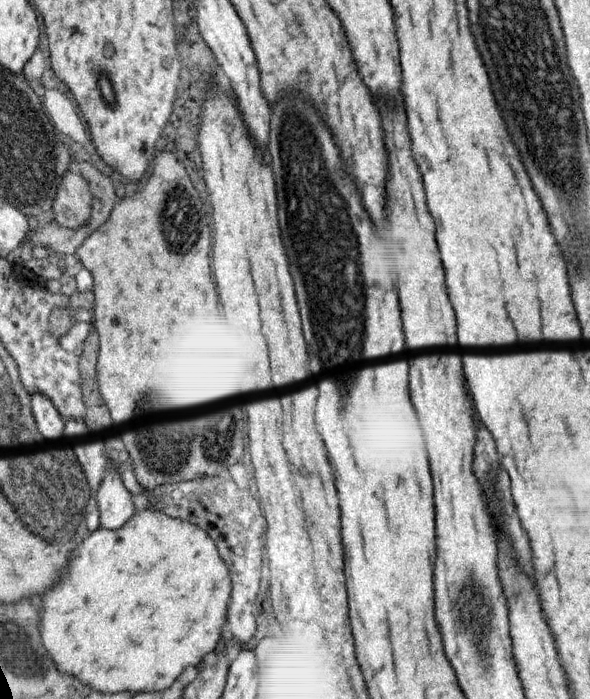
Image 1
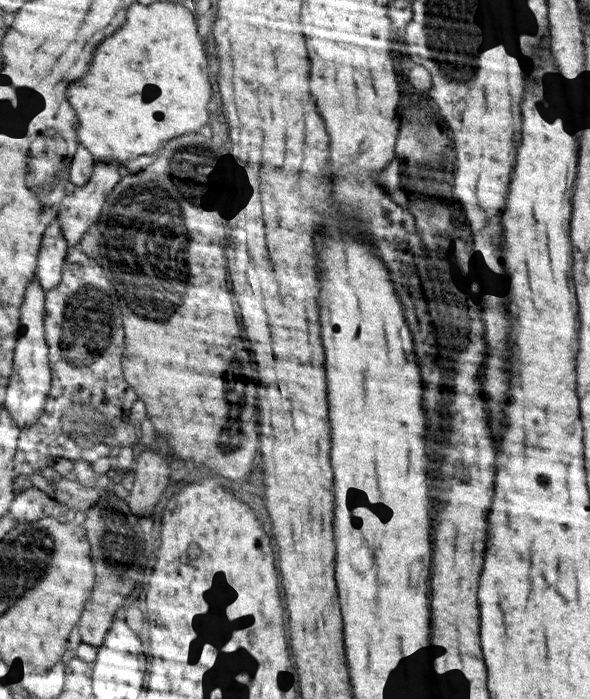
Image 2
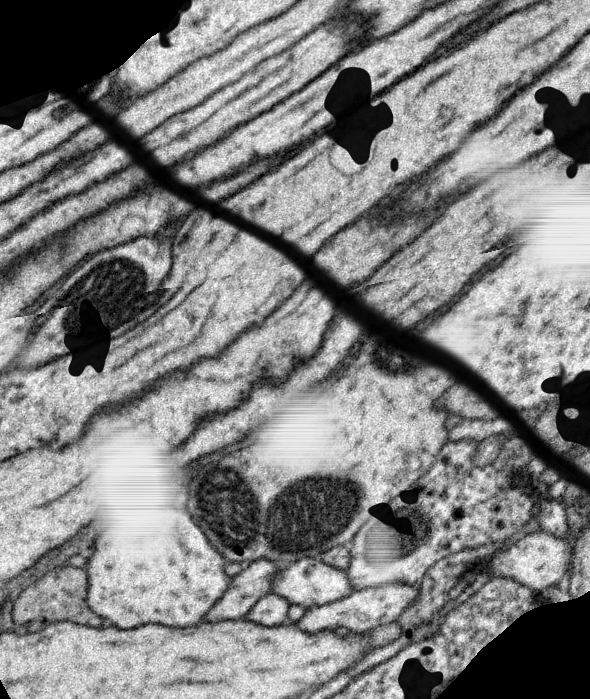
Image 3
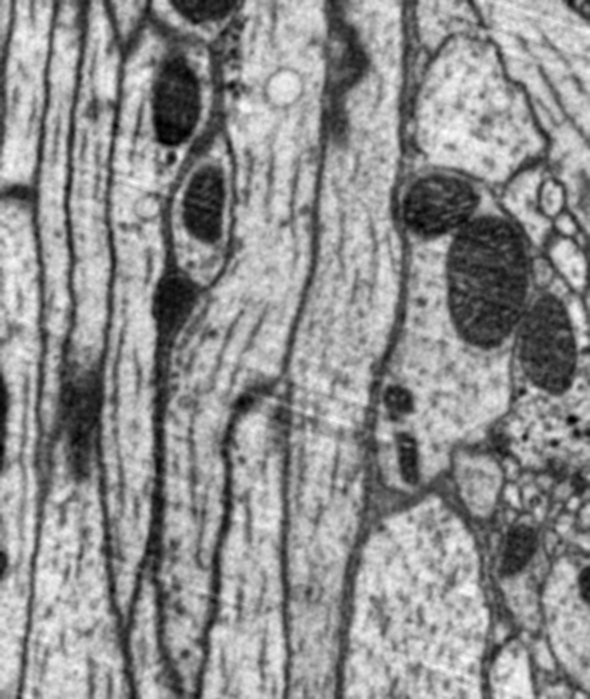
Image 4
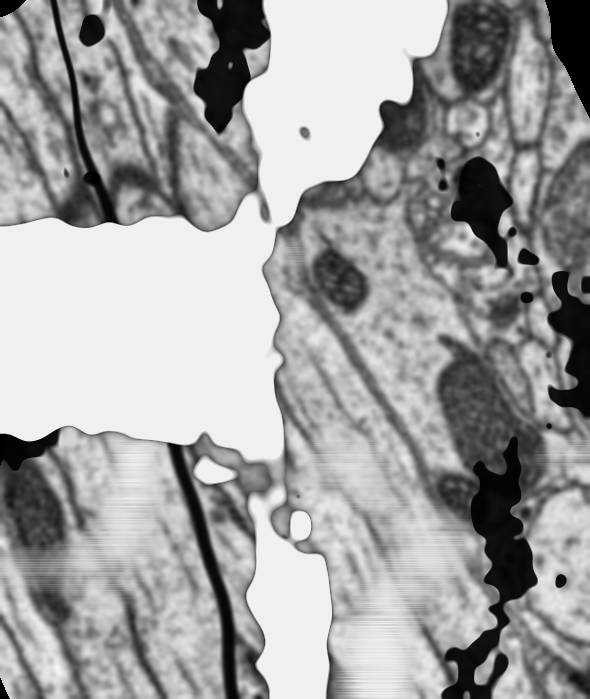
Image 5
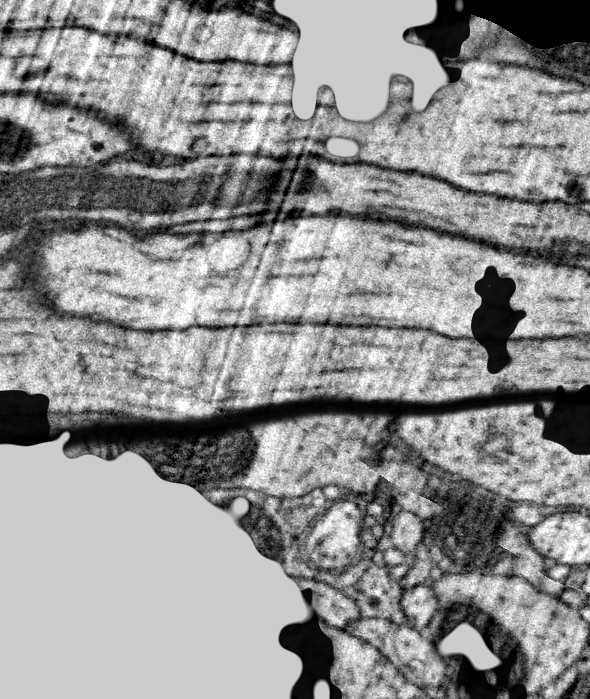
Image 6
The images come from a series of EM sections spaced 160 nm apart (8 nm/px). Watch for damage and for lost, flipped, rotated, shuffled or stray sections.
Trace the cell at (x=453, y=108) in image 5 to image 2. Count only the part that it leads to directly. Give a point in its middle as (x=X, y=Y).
(x=33, y=505)

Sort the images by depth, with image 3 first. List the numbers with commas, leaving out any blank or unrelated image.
3, 4, 2, 6, 5, 1

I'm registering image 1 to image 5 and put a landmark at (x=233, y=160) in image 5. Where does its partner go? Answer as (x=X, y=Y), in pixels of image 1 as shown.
(x=192, y=82)

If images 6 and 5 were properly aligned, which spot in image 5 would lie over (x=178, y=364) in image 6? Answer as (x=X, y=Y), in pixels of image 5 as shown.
(x=375, y=480)

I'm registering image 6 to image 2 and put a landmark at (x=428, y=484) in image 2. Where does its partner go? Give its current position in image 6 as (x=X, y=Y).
(x=449, y=233)

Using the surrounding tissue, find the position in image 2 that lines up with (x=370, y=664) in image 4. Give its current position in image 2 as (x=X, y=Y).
(x=263, y=625)

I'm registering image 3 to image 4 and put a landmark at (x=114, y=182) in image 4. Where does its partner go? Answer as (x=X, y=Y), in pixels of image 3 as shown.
(x=37, y=230)

